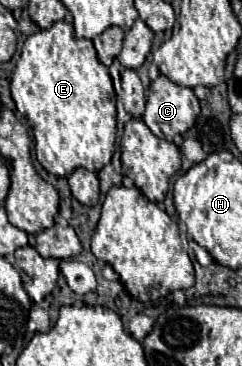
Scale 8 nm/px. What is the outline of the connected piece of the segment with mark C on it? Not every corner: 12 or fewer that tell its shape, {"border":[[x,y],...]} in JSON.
{"border":[[166,76],[150,84],[142,118],[172,142],[200,114],[192,88]]}

